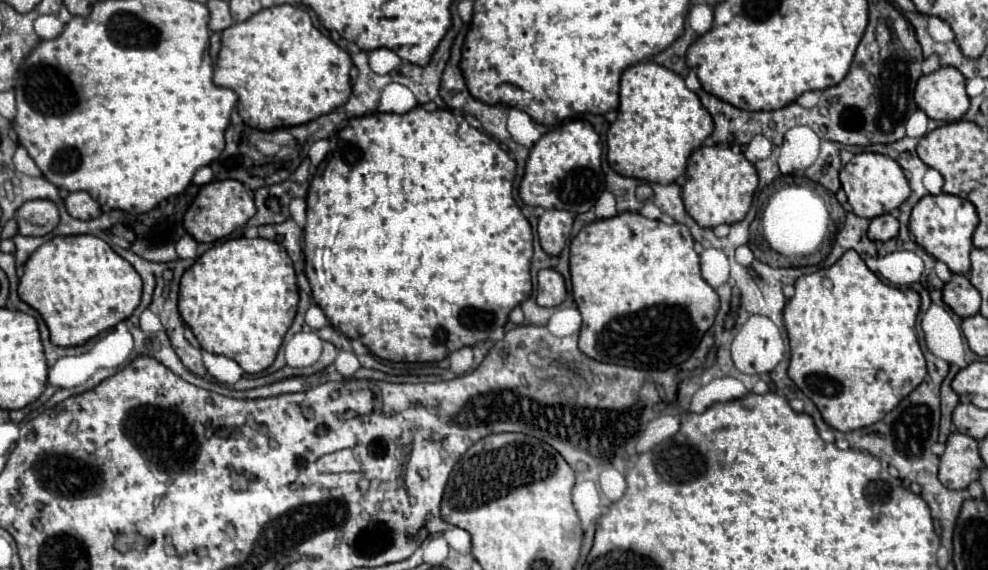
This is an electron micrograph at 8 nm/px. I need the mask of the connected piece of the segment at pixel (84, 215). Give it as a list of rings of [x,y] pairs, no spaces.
[[[71,192],[65,198],[65,208],[73,218],[91,220],[101,214],[101,206],[87,192]]]

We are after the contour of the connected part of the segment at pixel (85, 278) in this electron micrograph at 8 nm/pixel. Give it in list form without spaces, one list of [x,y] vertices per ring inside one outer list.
[[[55,236],[33,252],[29,262],[25,264],[25,272],[19,280],[17,292],[25,304],[41,314],[51,332],[53,344],[81,346],[133,314],[141,300],[141,278],[125,258],[115,254],[111,246],[97,236]]]

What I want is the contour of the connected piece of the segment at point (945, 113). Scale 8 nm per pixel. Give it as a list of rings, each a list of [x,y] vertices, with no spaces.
[[[953,66],[921,76],[915,94],[917,106],[933,120],[955,122],[969,110],[969,96],[965,92],[965,78]]]

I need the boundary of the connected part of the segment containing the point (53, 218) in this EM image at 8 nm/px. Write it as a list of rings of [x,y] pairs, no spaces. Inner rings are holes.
[[[29,200],[17,210],[15,222],[21,236],[45,236],[57,226],[59,212],[49,200]]]

